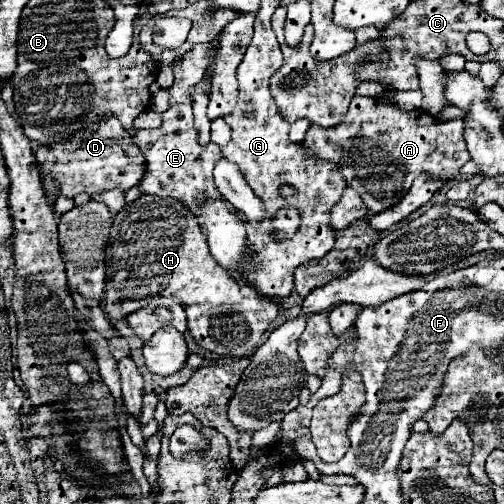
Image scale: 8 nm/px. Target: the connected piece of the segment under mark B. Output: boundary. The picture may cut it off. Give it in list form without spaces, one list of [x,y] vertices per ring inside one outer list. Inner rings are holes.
[[[108,3],[104,7],[92,9],[74,9],[64,13],[44,13],[30,15],[20,19],[18,29],[18,67],[12,75],[14,83],[14,105],[16,117],[22,123],[24,133],[36,143],[52,143],[52,137],[70,137],[80,125],[94,121],[94,115],[116,115],[126,127],[126,131],[134,133],[132,121],[150,107],[150,91],[148,85],[156,81],[158,65],[152,61],[150,53],[146,53],[138,39],[132,43],[132,51],[120,59],[110,59],[104,51],[104,39],[112,29],[114,15]]]

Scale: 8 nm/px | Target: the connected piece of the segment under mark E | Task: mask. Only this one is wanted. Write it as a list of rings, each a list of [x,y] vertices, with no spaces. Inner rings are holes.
[[[196,45],[194,49],[186,51],[180,61],[176,63],[178,69],[174,71],[174,85],[168,91],[170,95],[170,107],[160,113],[162,115],[162,127],[152,131],[138,129],[132,135],[134,145],[142,151],[146,157],[146,173],[142,181],[138,183],[138,189],[148,195],[158,197],[174,197],[182,201],[198,219],[202,233],[208,239],[210,253],[214,261],[224,267],[234,279],[244,281],[252,273],[252,261],[254,255],[246,243],[246,223],[238,219],[238,213],[234,207],[218,193],[212,177],[212,169],[218,159],[222,159],[222,153],[216,145],[200,145],[198,131],[194,127],[194,115],[190,105],[190,87],[194,87],[204,71],[206,71],[206,53],[208,45]]]

